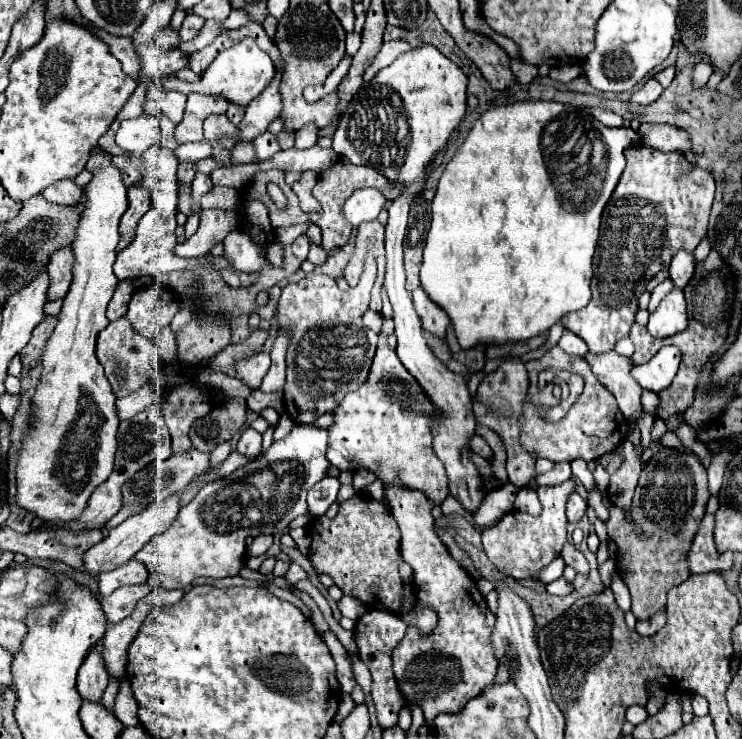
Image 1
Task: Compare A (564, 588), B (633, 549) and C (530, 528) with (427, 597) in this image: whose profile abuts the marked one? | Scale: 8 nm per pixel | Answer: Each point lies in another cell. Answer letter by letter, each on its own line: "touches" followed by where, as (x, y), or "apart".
A: apart
B: apart
C: apart

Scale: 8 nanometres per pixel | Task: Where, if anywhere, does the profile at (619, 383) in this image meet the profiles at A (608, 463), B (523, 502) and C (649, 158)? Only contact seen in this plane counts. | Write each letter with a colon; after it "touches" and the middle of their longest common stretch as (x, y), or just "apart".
A: apart
B: apart
C: touches (601, 353)

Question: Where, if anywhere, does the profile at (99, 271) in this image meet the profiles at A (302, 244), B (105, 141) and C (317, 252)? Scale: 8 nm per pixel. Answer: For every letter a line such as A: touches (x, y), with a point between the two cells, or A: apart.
A: apart
B: touches (106, 151)
C: apart

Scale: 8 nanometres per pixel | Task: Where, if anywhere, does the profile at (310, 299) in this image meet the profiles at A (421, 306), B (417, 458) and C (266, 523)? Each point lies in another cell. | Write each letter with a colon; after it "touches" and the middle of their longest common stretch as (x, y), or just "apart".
A: apart
B: touches (366, 376)
C: touches (303, 423)

